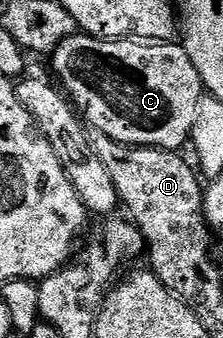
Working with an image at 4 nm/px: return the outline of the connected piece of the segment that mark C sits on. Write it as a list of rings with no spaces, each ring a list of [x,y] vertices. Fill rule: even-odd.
[[[79,34],[65,40],[64,43],[52,53],[52,61],[54,60],[54,72],[59,76],[61,87],[65,93],[73,100],[77,111],[88,121],[89,127],[95,128],[98,132],[103,132],[110,140],[115,140],[116,143],[122,144],[118,146],[129,146],[132,148],[163,148],[169,152],[185,149],[188,141],[194,135],[194,123],[198,117],[198,107],[204,95],[202,87],[202,79],[196,70],[196,66],[192,66],[192,58],[188,58],[185,47],[178,42],[143,42],[140,40],[101,40],[95,36]]]

